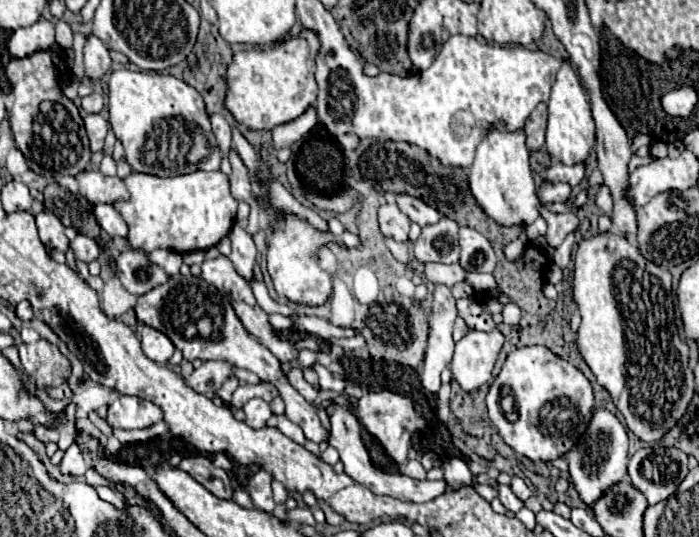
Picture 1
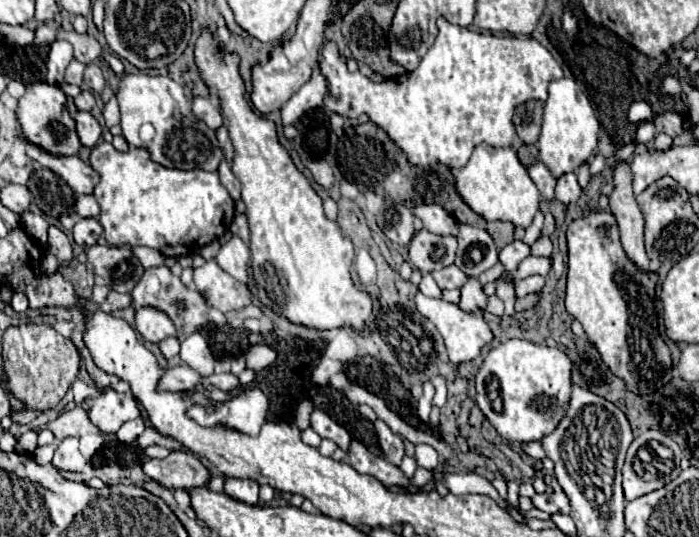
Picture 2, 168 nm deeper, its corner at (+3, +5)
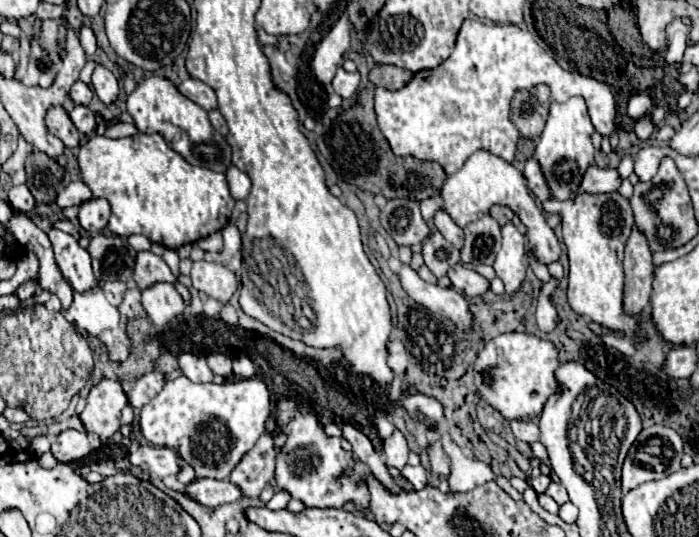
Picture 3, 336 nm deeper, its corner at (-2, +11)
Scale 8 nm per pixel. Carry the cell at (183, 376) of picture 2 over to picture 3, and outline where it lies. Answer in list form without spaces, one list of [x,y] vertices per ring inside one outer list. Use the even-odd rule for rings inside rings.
[[[150,372],[140,378],[136,378],[132,390],[128,392],[128,404],[132,408],[142,408],[146,406],[162,388],[164,388],[164,374],[160,372]]]

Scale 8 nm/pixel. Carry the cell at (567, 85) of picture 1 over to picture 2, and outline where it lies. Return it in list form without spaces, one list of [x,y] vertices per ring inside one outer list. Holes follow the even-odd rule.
[[[561,78],[549,84],[549,98],[545,102],[543,130],[539,136],[539,158],[559,178],[565,172],[575,172],[597,148],[599,120],[591,108],[589,98],[575,80]]]

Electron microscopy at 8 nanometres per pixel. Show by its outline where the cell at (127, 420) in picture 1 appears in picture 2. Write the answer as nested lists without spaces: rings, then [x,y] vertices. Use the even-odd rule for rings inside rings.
[[[107,390],[93,400],[89,410],[91,422],[105,434],[115,434],[121,424],[135,420],[141,416],[139,404],[131,394],[121,394],[115,390]]]

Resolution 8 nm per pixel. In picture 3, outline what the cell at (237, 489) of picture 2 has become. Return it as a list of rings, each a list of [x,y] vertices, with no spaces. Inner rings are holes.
[[[200,478],[186,484],[184,494],[194,502],[202,504],[208,512],[214,512],[222,504],[230,504],[242,496],[242,492],[230,480]]]

